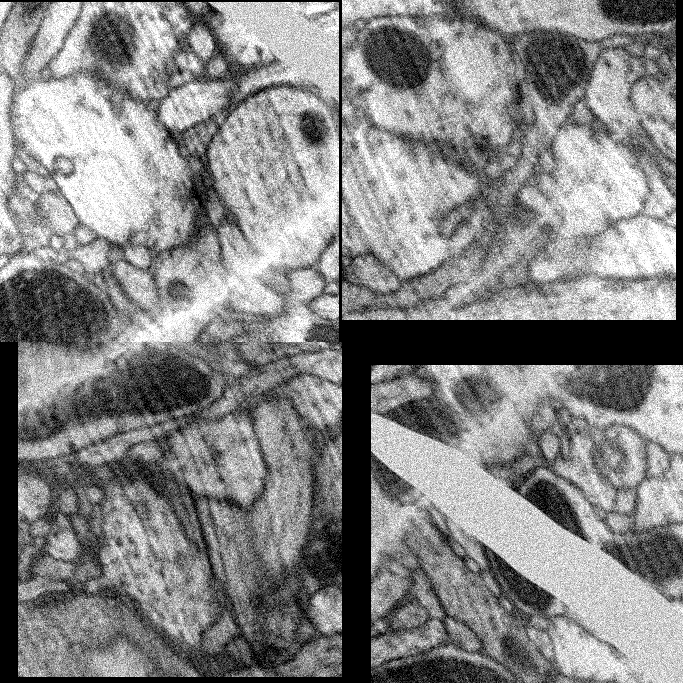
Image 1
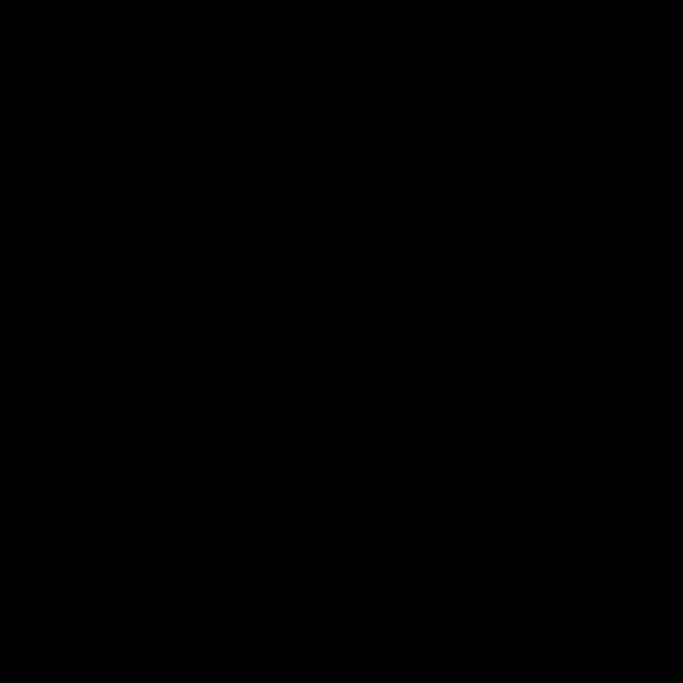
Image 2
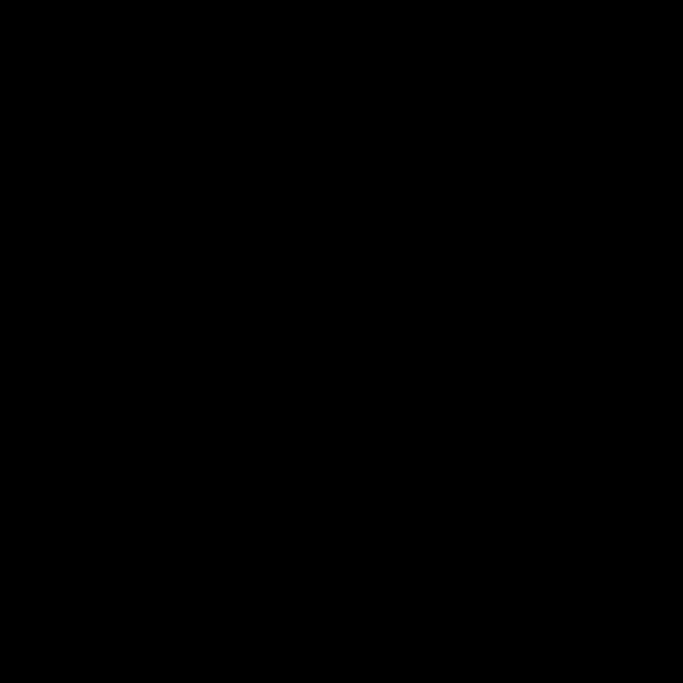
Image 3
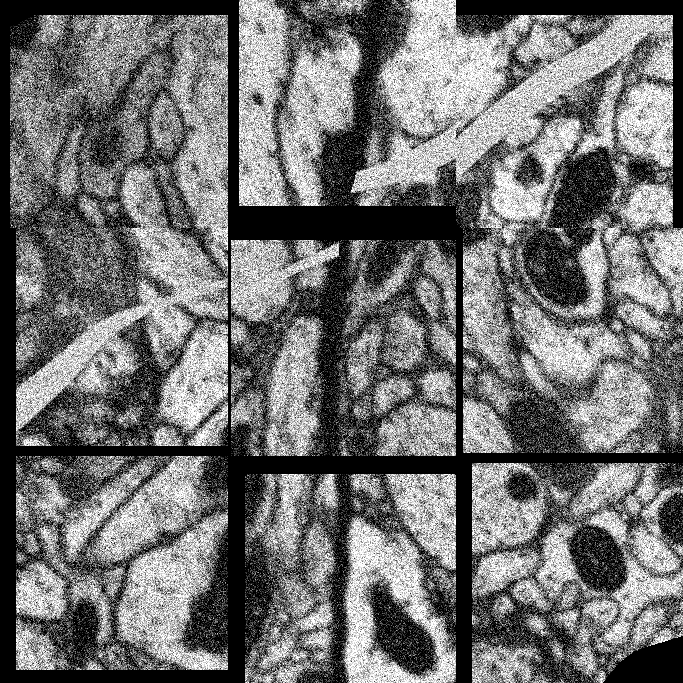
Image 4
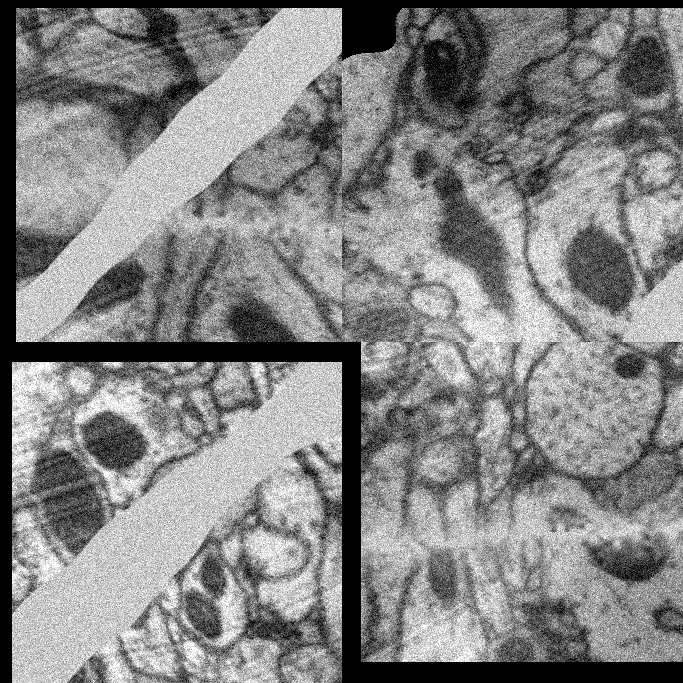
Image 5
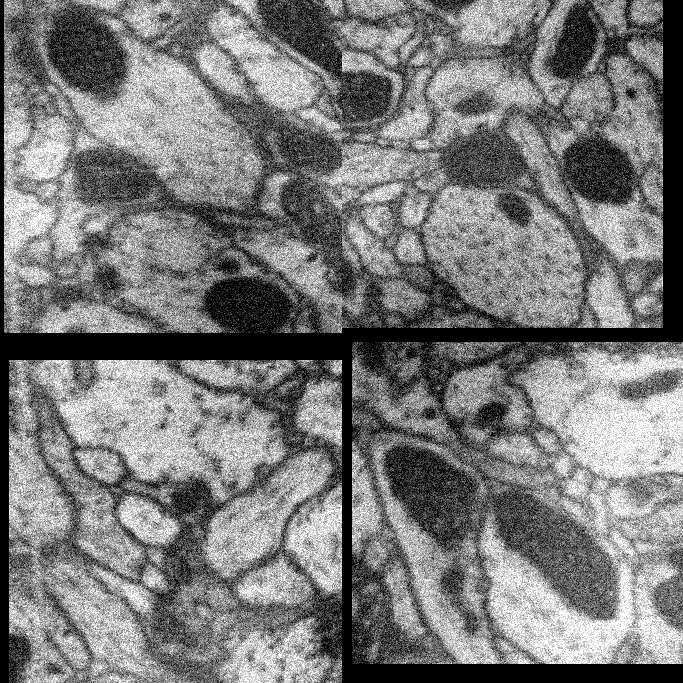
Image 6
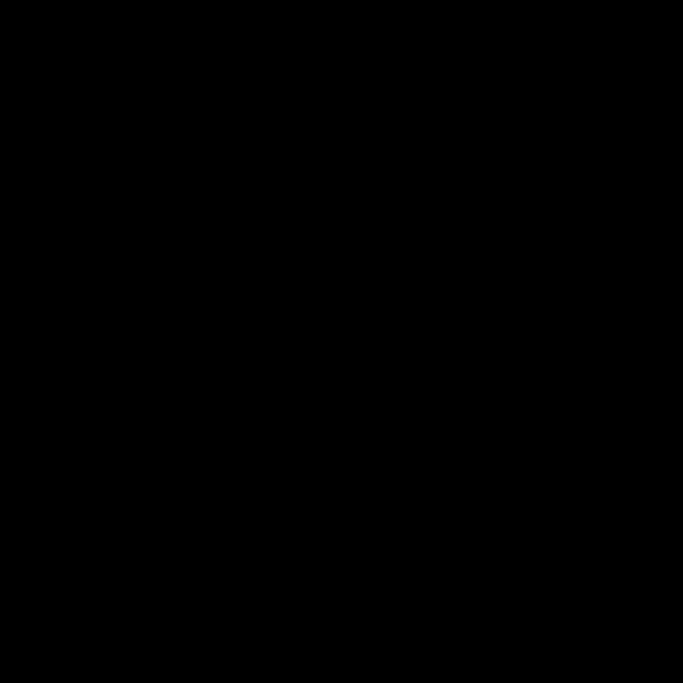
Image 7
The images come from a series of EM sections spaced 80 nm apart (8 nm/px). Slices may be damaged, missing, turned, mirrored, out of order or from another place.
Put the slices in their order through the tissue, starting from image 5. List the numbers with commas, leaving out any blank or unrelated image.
5, 4, 6, 1

